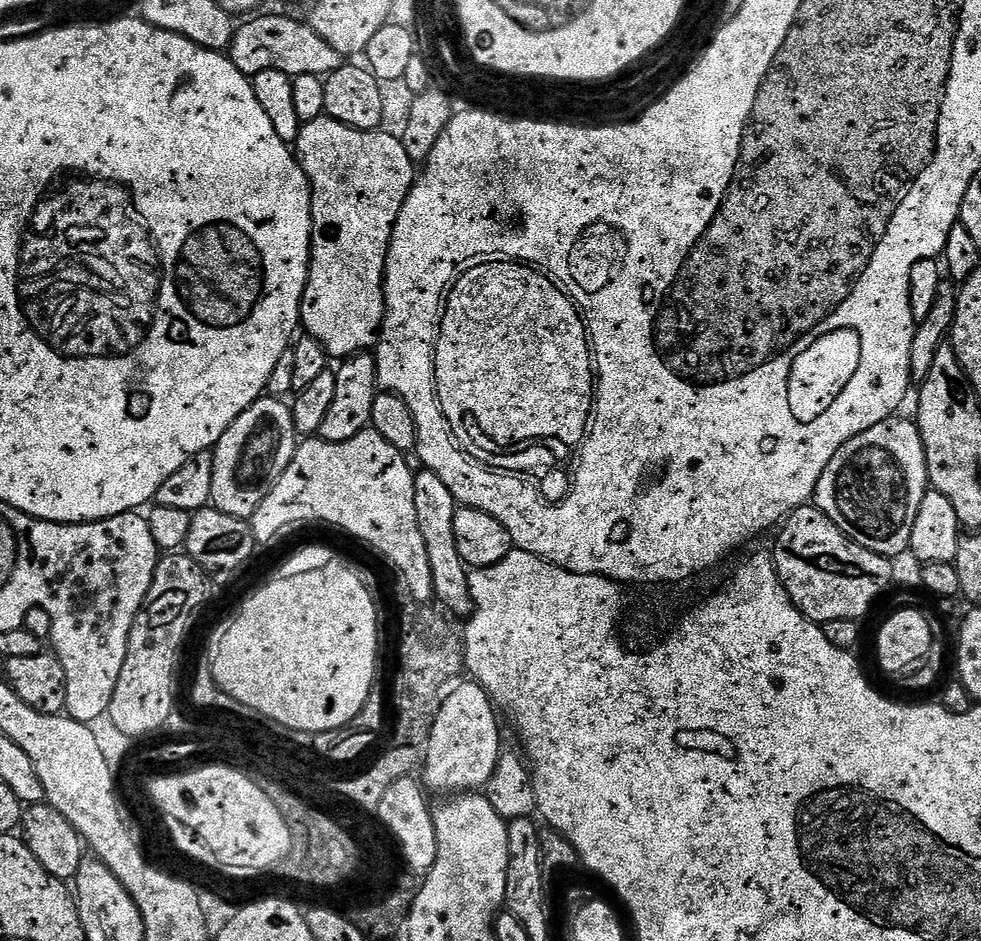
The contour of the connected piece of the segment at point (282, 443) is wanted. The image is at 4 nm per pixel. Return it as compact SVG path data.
M272 394L261 396L245 412L238 414L238 418L234 418L230 430L222 434L212 452L214 486L211 507L239 520L251 521L266 494L270 494L278 478L282 478L286 466L290 466L297 447L298 437L291 407L275 400Z

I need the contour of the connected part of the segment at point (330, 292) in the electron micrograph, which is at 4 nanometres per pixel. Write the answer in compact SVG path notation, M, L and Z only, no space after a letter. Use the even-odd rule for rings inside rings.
M325 115L319 116L316 120L301 123L294 151L297 160L304 165L304 172L308 175L309 182L312 183L312 259L308 262L308 285L300 307L300 323L303 331L314 337L328 351L329 357L359 356L375 349L376 342L380 339L380 329L384 327L384 263L388 257L388 248L394 243L398 214L404 211L406 198L410 194L413 184L416 183L418 168L410 158L410 154L406 154L406 146L400 141L400 138L391 137L390 134L379 130L363 132Z

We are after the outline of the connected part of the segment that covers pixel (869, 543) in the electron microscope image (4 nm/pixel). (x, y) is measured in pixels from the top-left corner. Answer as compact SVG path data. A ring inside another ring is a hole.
M900 418L878 420L874 426L863 429L839 445L834 458L828 460L814 493L815 507L825 512L851 540L858 542L858 546L866 546L866 550L874 550L889 558L897 558L911 549L914 518L918 518L918 506L922 506L922 498L930 490L920 432L911 419L896 419Z

